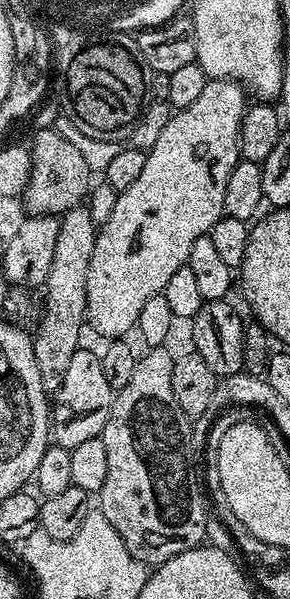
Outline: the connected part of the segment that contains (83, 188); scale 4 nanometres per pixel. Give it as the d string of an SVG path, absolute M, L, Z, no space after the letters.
M53 128L40 129L33 133L34 145L29 145L31 174L27 180L24 201L26 212L39 216L61 217L63 213L81 205L87 199L92 187L92 171L83 155L66 138L54 132Z

